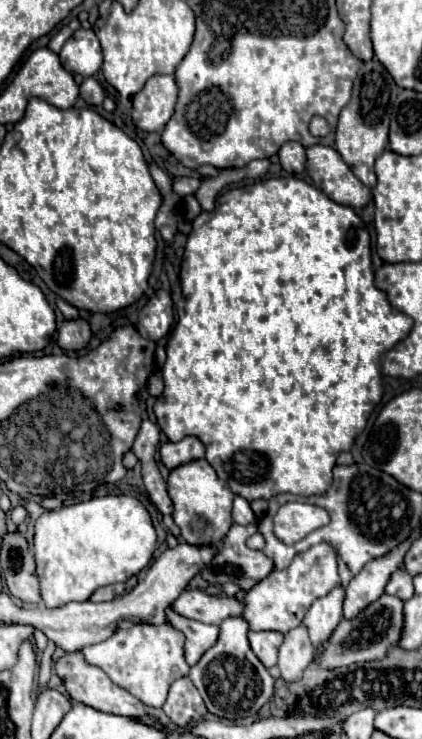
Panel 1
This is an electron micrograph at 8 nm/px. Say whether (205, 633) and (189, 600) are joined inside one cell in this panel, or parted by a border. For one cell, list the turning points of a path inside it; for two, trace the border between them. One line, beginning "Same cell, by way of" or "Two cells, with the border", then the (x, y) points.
Two cells, with the border (170, 607), (176, 614), (182, 615), (184, 618), (205, 622), (206, 624), (219, 625)

